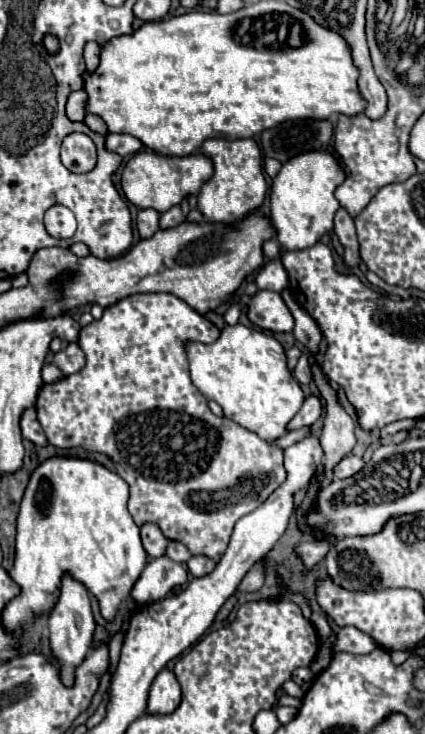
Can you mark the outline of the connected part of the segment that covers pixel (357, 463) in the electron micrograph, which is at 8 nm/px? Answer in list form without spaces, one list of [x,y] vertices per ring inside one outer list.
[[[347,456],[347,458],[343,458],[335,466],[335,478],[349,478],[349,476],[357,474],[363,466],[365,466],[363,458],[359,458],[359,456]]]

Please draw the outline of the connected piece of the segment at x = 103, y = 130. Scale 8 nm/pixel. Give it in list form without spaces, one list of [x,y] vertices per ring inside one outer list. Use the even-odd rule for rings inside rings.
[[[86,113],[85,119],[84,119],[85,124],[94,132],[101,134],[101,135],[106,135],[108,133],[108,129],[104,121],[91,113]]]

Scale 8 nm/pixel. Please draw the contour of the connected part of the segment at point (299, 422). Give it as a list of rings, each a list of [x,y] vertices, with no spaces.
[[[309,396],[309,398],[303,402],[301,410],[295,414],[295,418],[289,422],[287,430],[291,432],[291,430],[297,430],[297,428],[313,426],[313,424],[319,420],[321,414],[323,414],[323,402],[321,402],[321,398],[319,398],[319,396]]]

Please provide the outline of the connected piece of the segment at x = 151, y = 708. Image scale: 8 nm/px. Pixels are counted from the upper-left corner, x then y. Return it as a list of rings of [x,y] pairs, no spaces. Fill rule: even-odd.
[[[163,668],[151,684],[147,712],[151,714],[171,714],[181,702],[181,686],[173,670]]]

